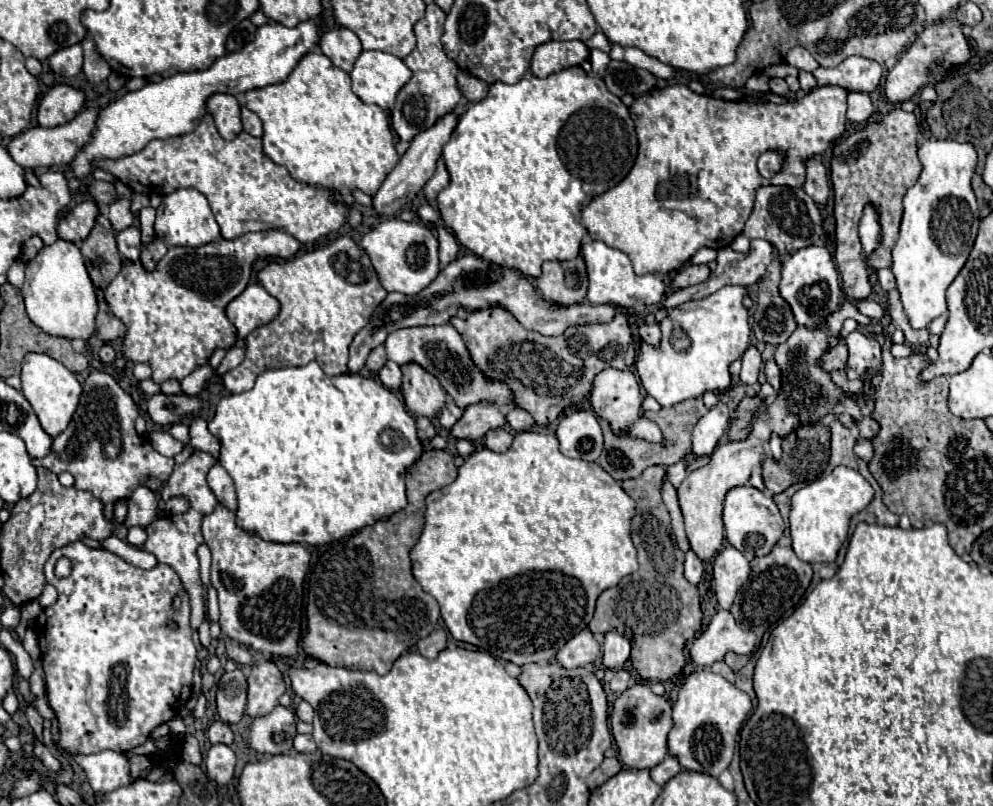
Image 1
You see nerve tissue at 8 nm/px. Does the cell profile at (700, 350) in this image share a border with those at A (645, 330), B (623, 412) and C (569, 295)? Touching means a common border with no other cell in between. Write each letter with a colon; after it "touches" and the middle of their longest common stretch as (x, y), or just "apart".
A: touches (660, 336)
B: touches (639, 384)
C: apart

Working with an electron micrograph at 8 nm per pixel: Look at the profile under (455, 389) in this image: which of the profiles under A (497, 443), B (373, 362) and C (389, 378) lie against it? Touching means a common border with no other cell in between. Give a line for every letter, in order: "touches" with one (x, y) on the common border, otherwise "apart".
A: apart
B: touches (385, 351)
C: touches (394, 362)

